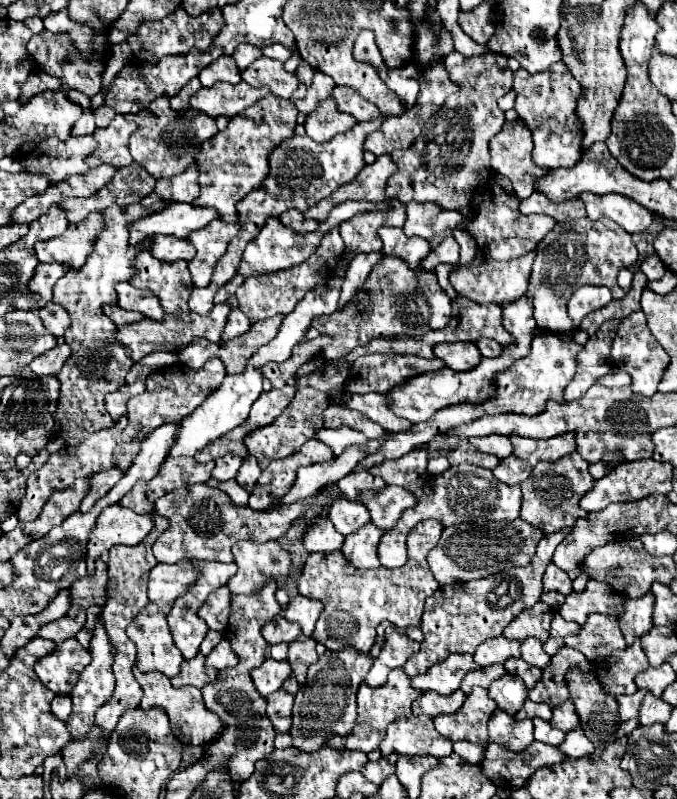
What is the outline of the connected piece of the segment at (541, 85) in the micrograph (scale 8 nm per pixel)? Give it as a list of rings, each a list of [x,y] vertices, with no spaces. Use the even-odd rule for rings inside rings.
[[[557,62],[547,70],[533,75],[521,68],[515,76],[512,87],[513,92],[517,94],[515,112],[519,112],[519,118],[533,132],[533,162],[541,168],[573,166],[581,154],[579,122],[575,122],[575,106],[581,94],[579,82],[571,76],[563,62]]]

